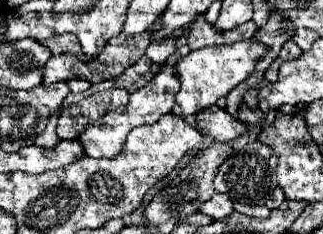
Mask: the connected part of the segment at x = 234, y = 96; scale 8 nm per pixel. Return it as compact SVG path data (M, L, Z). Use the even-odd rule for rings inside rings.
M245 79L243 83L239 83L239 85L227 95L227 113L229 113L229 115L237 117L237 107L239 107L239 103L243 101L243 93L249 91L249 89L253 89L257 83L259 83L259 79Z

